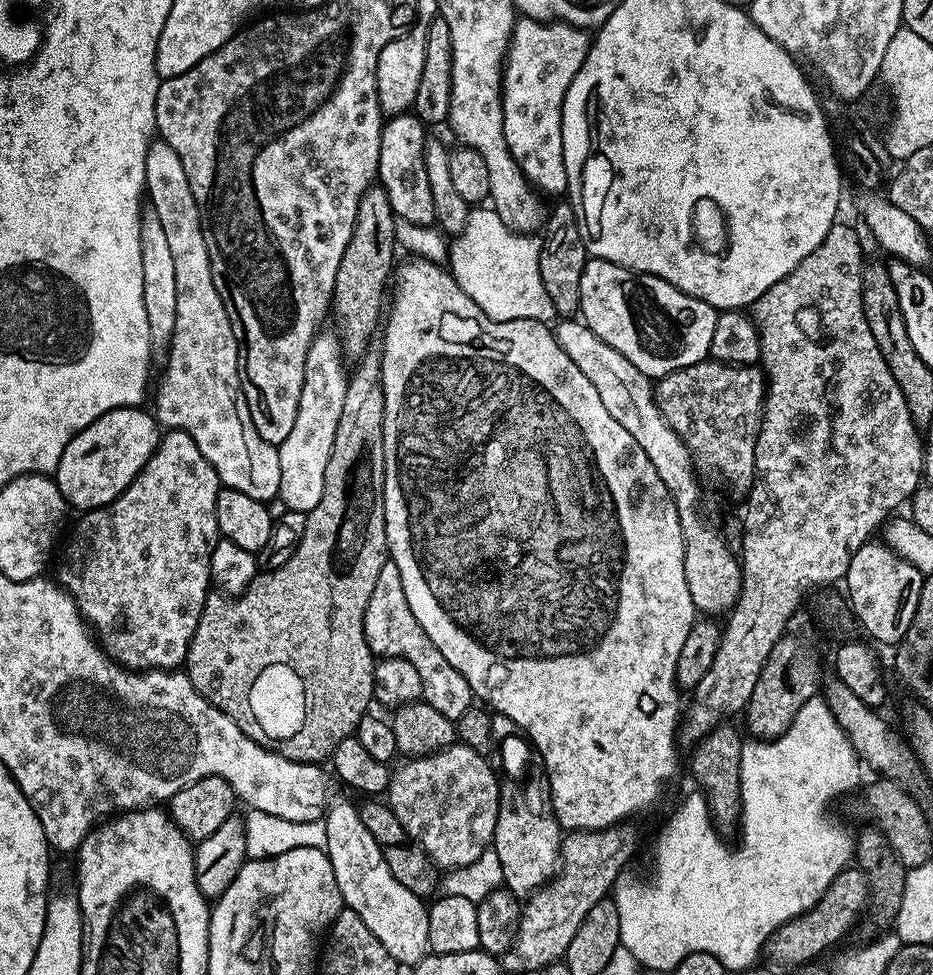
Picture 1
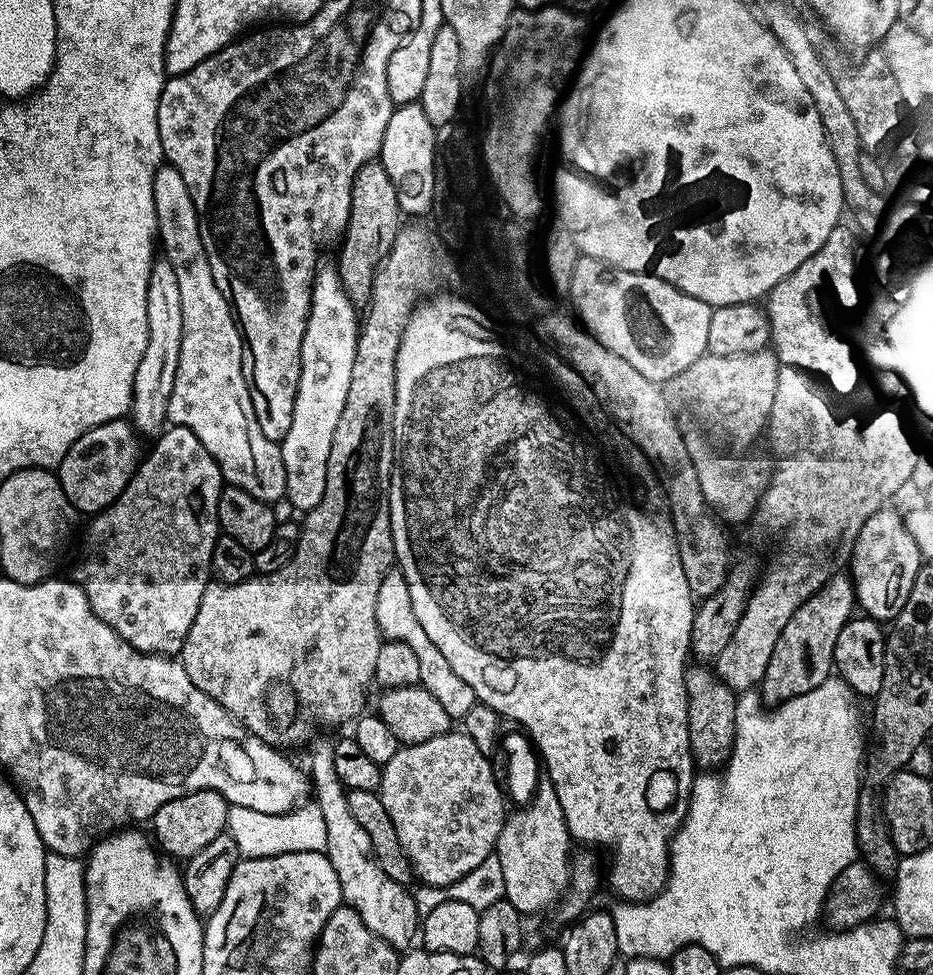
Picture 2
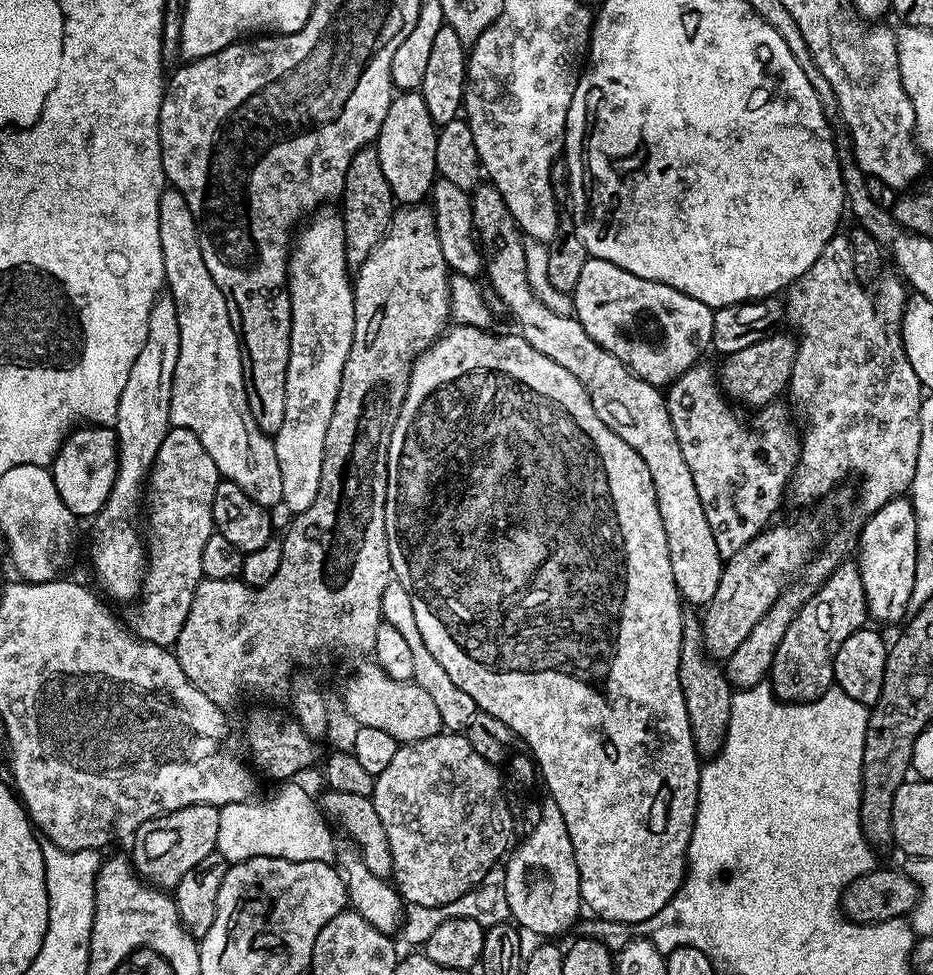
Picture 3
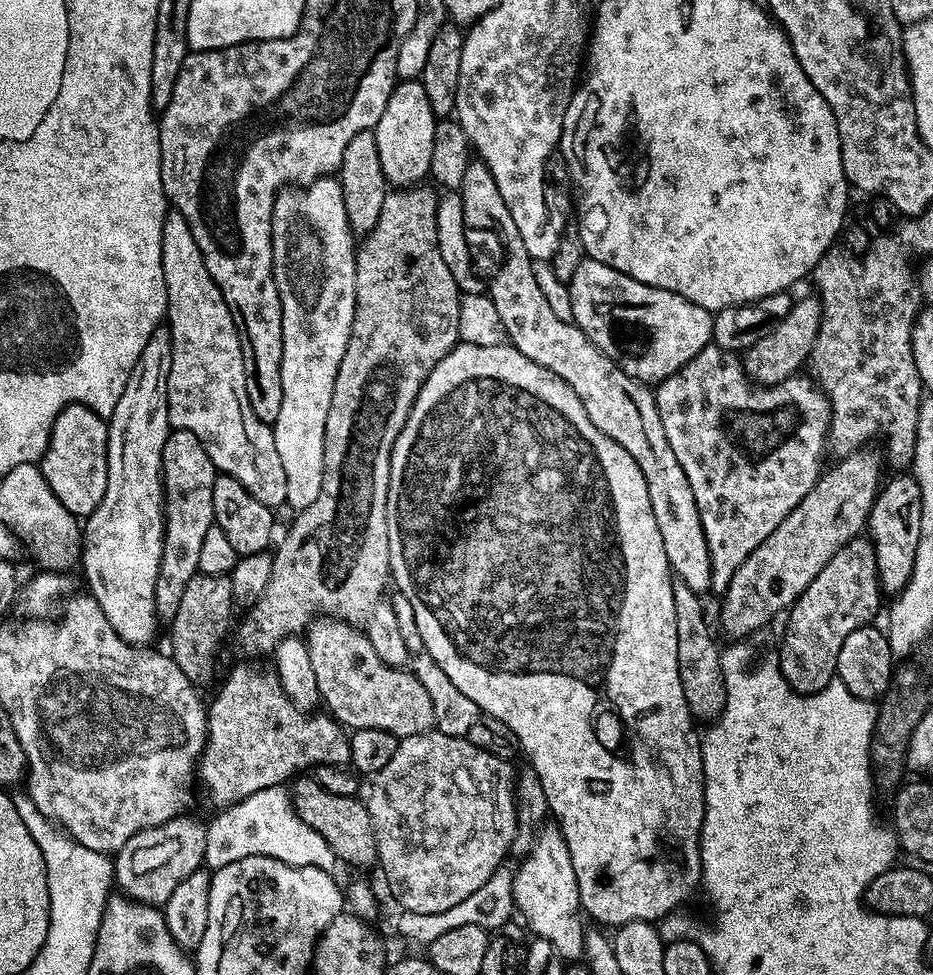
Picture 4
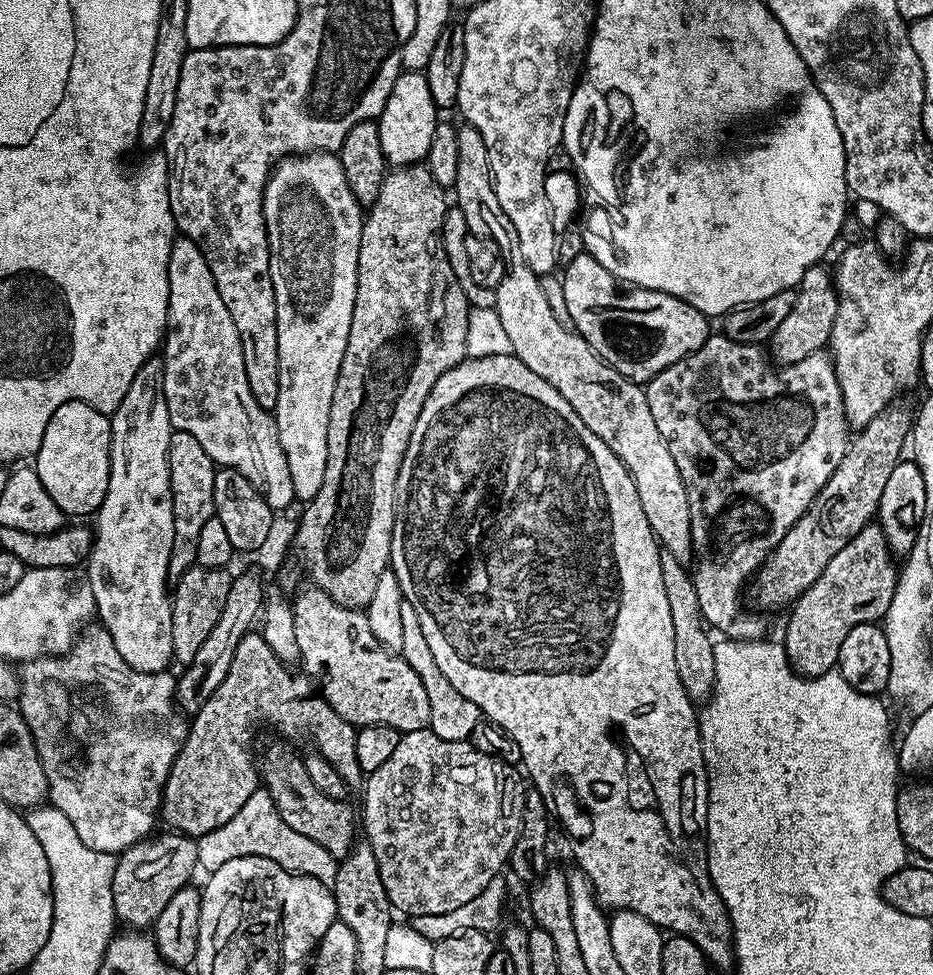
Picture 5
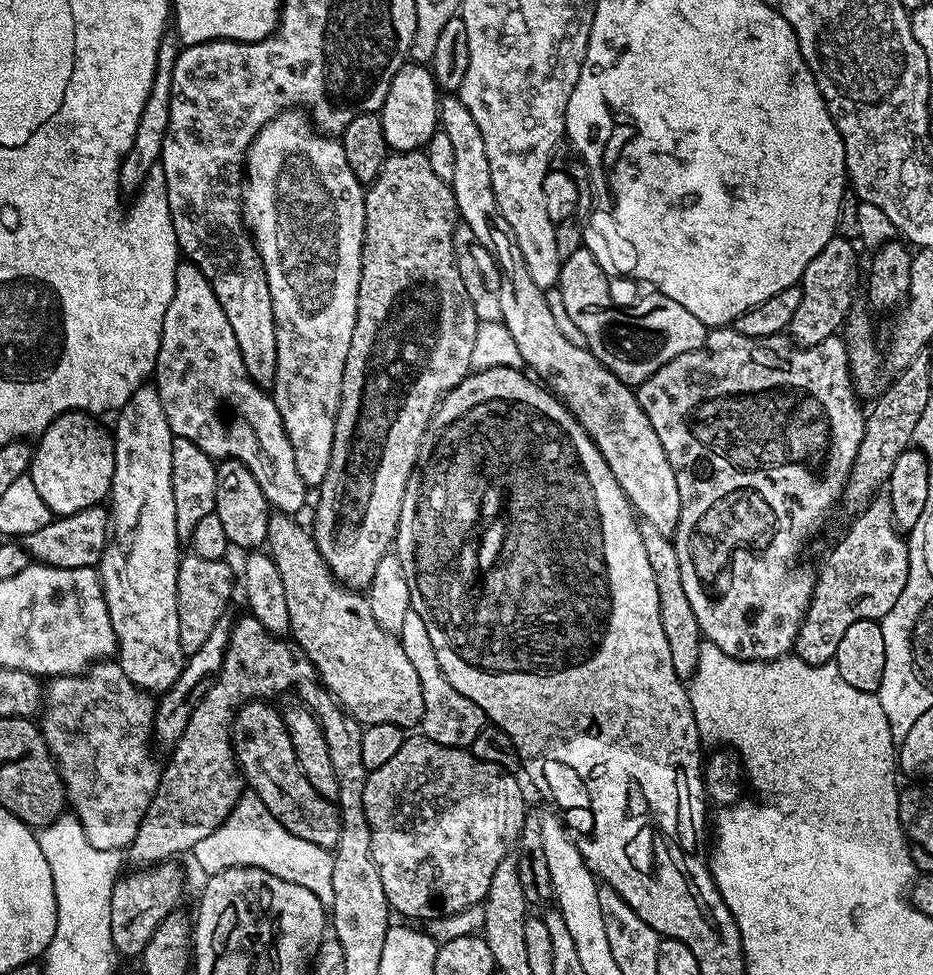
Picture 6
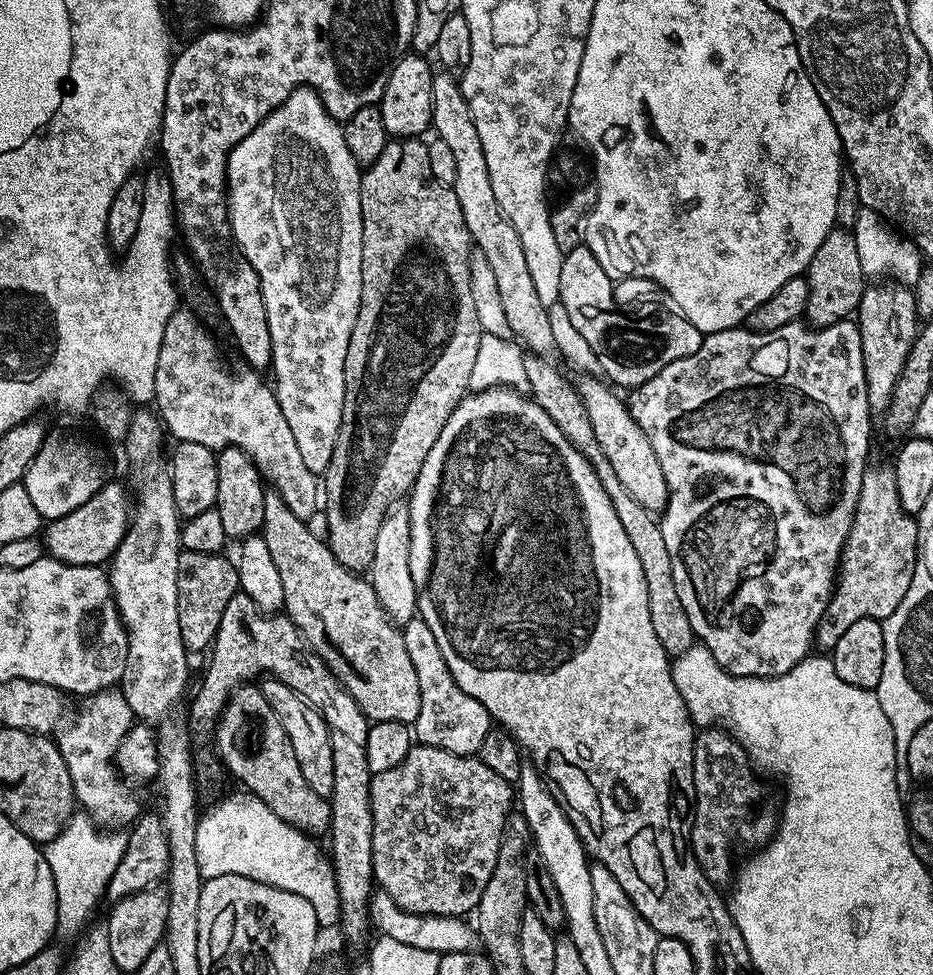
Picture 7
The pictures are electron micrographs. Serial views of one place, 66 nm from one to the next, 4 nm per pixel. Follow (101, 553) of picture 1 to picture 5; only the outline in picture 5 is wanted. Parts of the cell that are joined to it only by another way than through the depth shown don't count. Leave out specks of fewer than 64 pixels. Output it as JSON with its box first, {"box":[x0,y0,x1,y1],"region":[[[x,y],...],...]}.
{"box":[168,431,218,578],"region":[[[173,431],[170,438],[168,465],[172,475],[172,490],[176,505],[176,533],[168,574],[169,577],[178,578],[196,564],[196,551],[202,534],[202,526],[206,526],[206,522],[210,522],[210,518],[216,515],[214,478],[218,468],[212,463],[206,450],[202,450],[202,445],[198,442],[198,438],[194,438],[194,434],[177,431]]]}

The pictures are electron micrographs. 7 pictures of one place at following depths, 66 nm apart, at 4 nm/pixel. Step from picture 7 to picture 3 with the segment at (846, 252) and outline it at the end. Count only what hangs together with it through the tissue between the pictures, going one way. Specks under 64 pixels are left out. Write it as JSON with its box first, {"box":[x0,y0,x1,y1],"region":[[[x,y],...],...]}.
{"box":[718,330,797,410],"region":[[[777,330],[772,335],[762,338],[762,342],[758,342],[754,346],[746,346],[746,350],[738,350],[734,354],[724,356],[722,362],[724,365],[719,365],[718,375],[720,383],[727,395],[731,397],[737,405],[745,404],[748,410],[762,408],[766,404],[770,404],[781,399],[780,396],[789,391],[792,382],[792,367],[794,366],[794,358],[796,357],[797,341],[791,340],[784,333],[784,330]]]}

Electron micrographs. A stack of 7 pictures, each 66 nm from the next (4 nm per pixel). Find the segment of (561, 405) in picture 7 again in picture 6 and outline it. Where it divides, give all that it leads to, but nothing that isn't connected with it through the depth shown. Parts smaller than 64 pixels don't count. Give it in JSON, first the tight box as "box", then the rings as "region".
{"box":[640,523,702,678],"region":[[[648,523],[640,524],[642,534],[642,546],[646,546],[646,555],[650,557],[650,566],[654,569],[654,582],[658,586],[658,602],[662,614],[662,630],[666,633],[666,642],[670,642],[670,658],[674,658],[674,670],[682,678],[691,678],[698,671],[698,654],[702,637],[698,618],[694,618],[694,609],[690,607],[690,601],[686,599],[686,590],[682,587],[682,570],[678,570],[680,555],[676,552],[676,545],[669,537],[662,535],[657,527]]]}

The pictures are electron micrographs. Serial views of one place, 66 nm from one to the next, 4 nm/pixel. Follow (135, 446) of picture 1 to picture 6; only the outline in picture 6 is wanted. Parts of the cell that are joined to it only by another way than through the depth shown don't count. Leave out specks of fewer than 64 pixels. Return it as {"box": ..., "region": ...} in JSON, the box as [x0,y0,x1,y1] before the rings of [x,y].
{"box":[30,412,116,517],"region":[[[61,412],[45,432],[41,432],[32,454],[30,475],[42,502],[53,517],[69,516],[97,507],[109,499],[114,478],[116,441],[113,433],[86,412]]]}

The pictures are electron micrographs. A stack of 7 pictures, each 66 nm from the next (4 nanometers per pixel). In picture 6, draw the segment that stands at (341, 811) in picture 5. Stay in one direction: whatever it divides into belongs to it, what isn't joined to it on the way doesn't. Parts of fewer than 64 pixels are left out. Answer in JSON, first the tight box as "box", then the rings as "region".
{"box":[232,700,341,849],"region":[[[253,700],[241,704],[235,713],[232,747],[239,775],[244,775],[243,783],[252,787],[249,788],[251,795],[262,798],[262,806],[266,806],[266,810],[270,810],[290,834],[306,838],[306,842],[314,842],[314,846],[335,849],[340,837],[341,809],[333,801],[322,798],[318,790],[306,782],[306,774],[302,774],[302,766],[298,766],[283,715],[268,704],[271,703]]]}

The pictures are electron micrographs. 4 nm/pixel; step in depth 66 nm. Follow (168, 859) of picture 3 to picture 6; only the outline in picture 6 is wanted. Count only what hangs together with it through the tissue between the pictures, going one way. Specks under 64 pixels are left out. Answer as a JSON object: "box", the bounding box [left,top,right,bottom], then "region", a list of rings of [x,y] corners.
{"box":[110,859,184,957],"region":[[[175,859],[165,860],[161,863],[151,865],[147,868],[132,870],[132,873],[121,875],[116,881],[113,893],[110,895],[110,938],[114,938],[114,946],[121,957],[136,956],[143,957],[146,950],[146,942],[154,938],[154,930],[162,926],[162,922],[177,907],[180,895],[184,892],[184,872],[176,865]]]}

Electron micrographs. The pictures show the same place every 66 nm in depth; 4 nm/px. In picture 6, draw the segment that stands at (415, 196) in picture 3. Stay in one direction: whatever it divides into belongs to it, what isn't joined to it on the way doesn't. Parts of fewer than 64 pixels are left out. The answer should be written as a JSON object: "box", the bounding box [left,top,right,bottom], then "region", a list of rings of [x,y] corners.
{"box":[378,62,438,152],"region":[[[405,62],[398,70],[398,74],[394,74],[390,90],[386,94],[386,102],[378,115],[382,122],[382,134],[386,134],[386,142],[392,152],[414,152],[423,149],[430,137],[438,131],[438,89],[431,67]]]}

